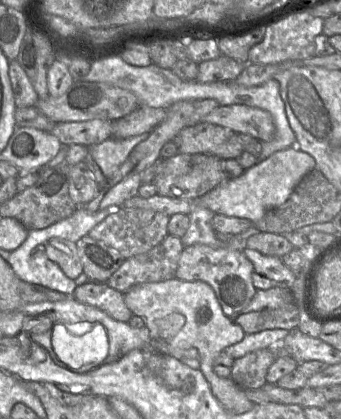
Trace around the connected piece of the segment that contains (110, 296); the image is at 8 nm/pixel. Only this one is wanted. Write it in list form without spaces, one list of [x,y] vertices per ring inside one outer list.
[[[88,281],[77,286],[72,297],[81,303],[102,310],[117,321],[128,322],[133,315],[125,304],[123,293],[106,283]]]

